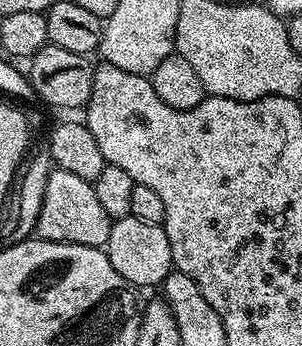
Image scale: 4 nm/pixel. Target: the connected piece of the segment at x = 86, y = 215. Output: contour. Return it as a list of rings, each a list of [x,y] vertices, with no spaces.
[[[51,170],[44,185],[44,197],[38,214],[37,238],[53,243],[105,248],[111,222],[108,213],[104,213],[100,200],[96,197],[96,189],[91,180],[76,177],[76,173]]]

